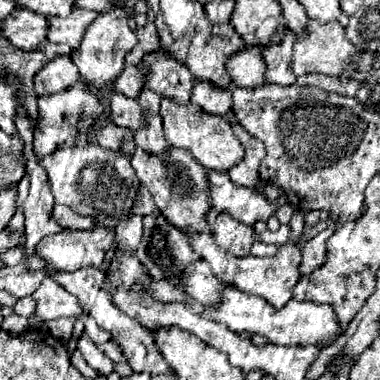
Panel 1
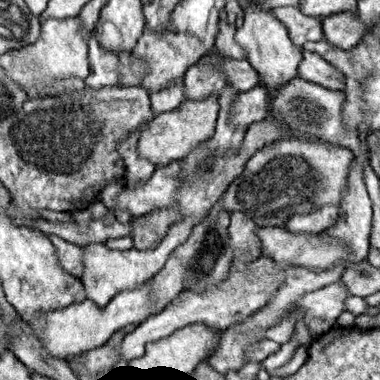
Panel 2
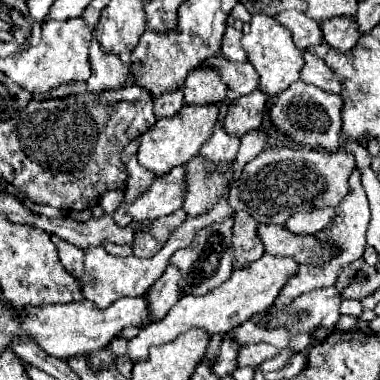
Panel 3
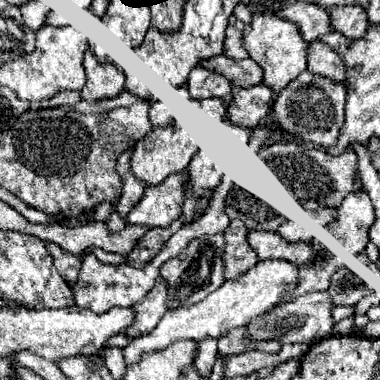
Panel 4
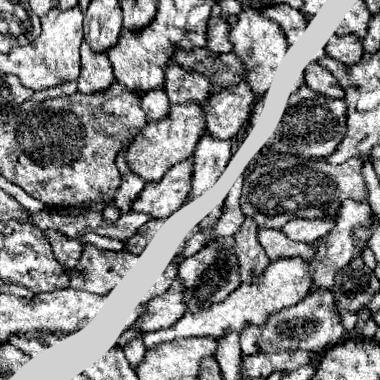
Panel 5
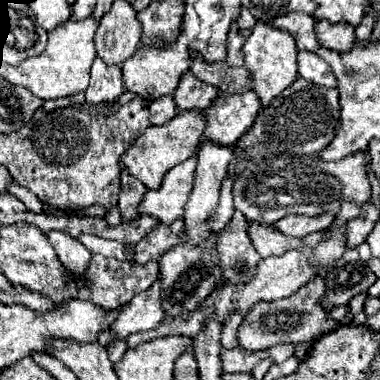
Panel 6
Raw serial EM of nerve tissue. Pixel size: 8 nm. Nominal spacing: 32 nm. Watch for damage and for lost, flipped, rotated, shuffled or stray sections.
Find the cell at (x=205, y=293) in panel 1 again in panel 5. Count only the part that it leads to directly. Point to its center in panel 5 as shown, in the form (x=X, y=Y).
(x=164, y=311)

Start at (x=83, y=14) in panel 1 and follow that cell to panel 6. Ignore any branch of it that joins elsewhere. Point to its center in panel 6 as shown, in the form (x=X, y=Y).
(x=303, y=27)

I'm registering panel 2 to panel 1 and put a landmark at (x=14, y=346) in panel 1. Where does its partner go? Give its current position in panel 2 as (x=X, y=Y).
(x=364, y=343)

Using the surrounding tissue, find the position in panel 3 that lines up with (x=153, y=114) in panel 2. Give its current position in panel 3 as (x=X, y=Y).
(x=155, y=117)

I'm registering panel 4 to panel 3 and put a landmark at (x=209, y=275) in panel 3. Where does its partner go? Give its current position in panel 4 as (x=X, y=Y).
(x=202, y=283)

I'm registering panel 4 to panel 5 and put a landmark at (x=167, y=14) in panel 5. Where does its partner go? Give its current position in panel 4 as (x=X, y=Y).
(x=193, y=23)

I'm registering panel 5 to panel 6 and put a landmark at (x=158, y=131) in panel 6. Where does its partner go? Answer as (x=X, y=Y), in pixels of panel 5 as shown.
(x=157, y=130)

